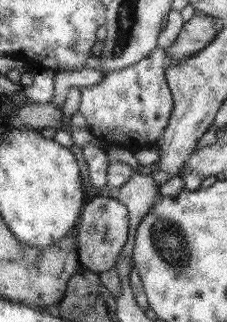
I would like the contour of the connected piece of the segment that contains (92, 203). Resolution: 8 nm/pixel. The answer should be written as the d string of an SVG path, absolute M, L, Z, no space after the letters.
M92 197L86 200L86 205L78 217L77 227L74 229L76 239L77 259L79 265L98 273L110 269L119 258L120 249L126 243L128 235L127 209L116 199L110 197Z

